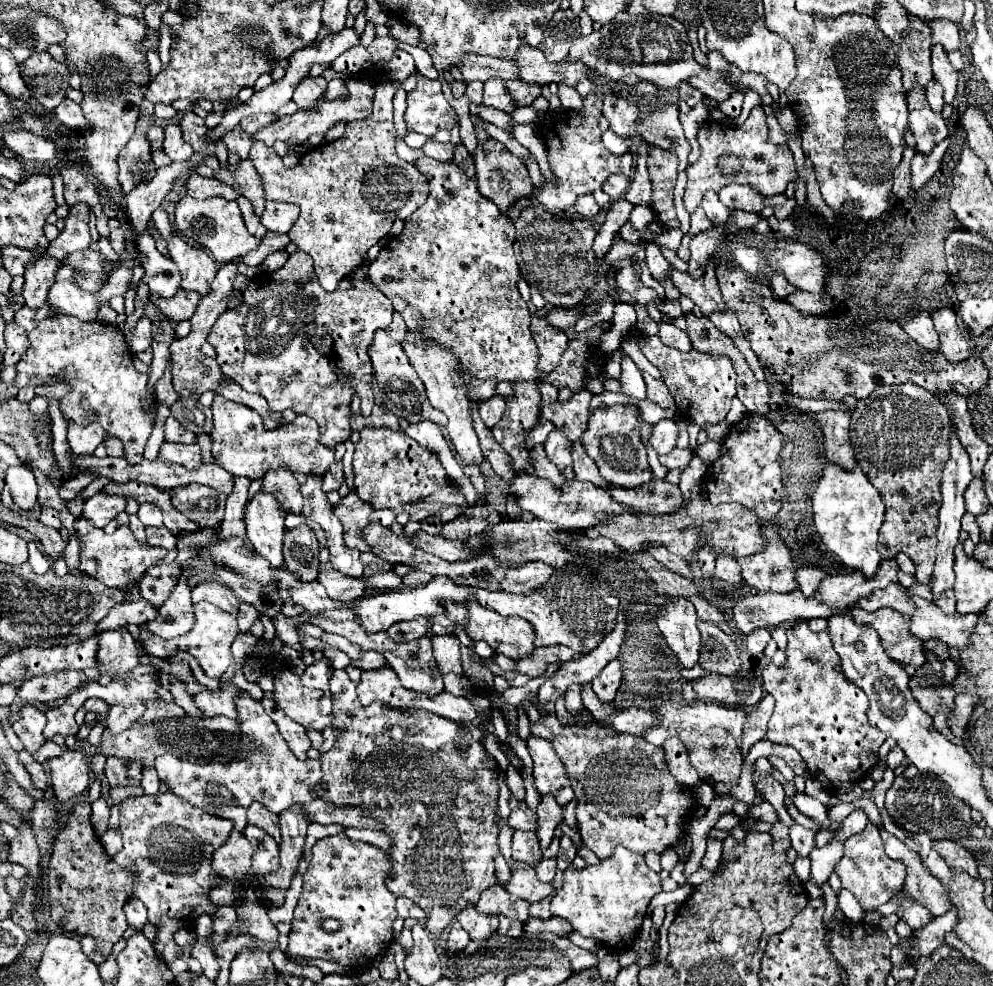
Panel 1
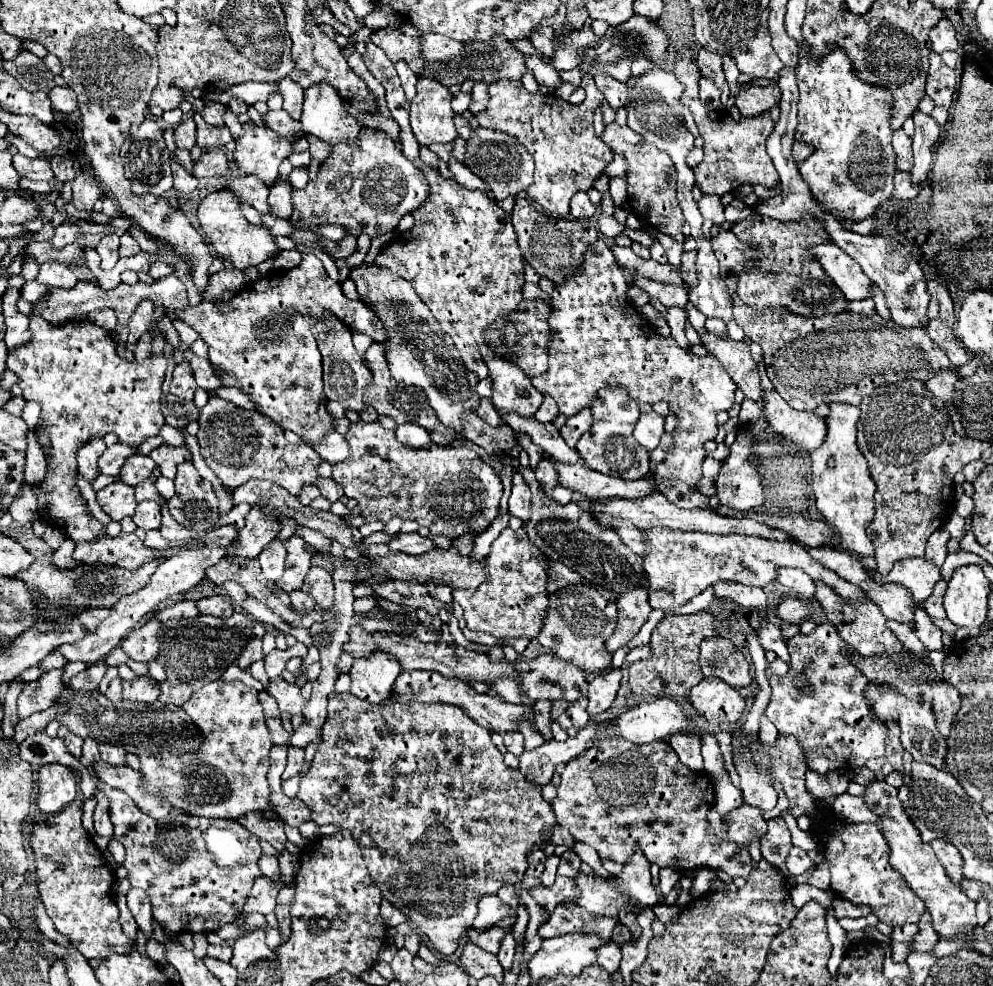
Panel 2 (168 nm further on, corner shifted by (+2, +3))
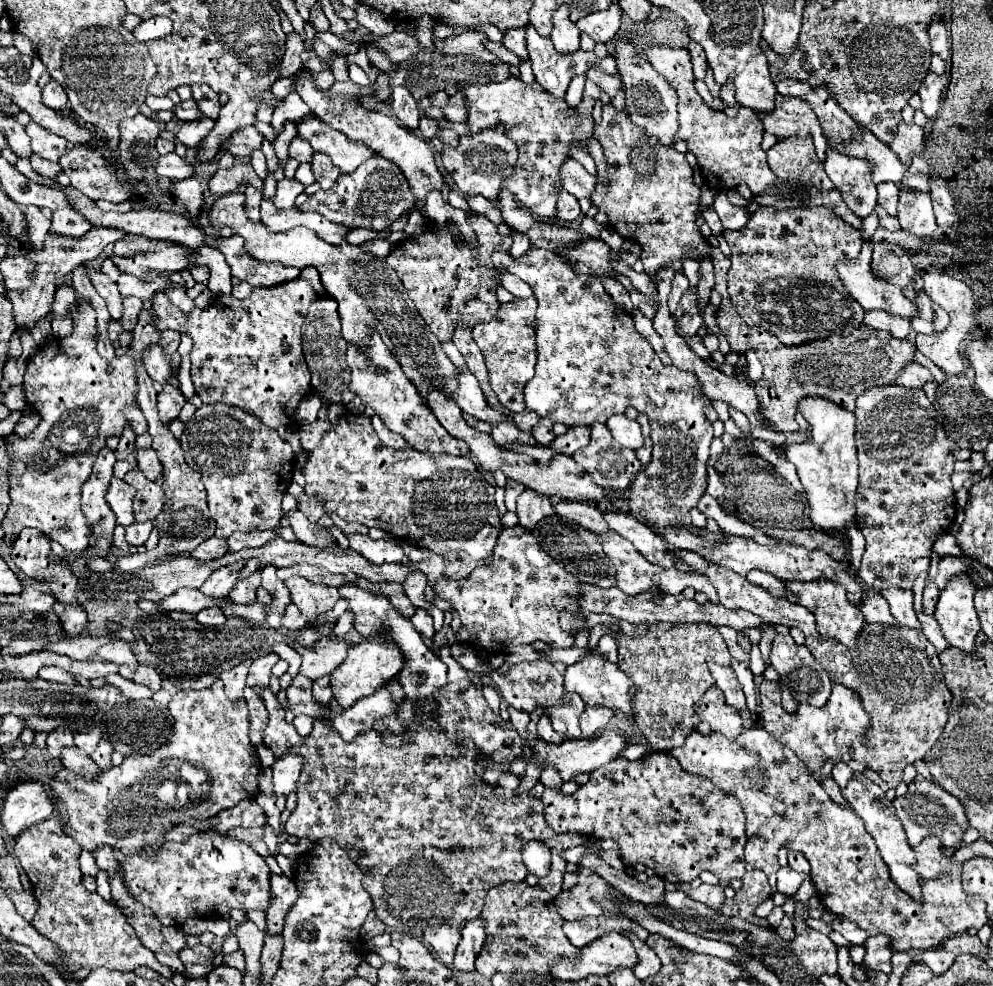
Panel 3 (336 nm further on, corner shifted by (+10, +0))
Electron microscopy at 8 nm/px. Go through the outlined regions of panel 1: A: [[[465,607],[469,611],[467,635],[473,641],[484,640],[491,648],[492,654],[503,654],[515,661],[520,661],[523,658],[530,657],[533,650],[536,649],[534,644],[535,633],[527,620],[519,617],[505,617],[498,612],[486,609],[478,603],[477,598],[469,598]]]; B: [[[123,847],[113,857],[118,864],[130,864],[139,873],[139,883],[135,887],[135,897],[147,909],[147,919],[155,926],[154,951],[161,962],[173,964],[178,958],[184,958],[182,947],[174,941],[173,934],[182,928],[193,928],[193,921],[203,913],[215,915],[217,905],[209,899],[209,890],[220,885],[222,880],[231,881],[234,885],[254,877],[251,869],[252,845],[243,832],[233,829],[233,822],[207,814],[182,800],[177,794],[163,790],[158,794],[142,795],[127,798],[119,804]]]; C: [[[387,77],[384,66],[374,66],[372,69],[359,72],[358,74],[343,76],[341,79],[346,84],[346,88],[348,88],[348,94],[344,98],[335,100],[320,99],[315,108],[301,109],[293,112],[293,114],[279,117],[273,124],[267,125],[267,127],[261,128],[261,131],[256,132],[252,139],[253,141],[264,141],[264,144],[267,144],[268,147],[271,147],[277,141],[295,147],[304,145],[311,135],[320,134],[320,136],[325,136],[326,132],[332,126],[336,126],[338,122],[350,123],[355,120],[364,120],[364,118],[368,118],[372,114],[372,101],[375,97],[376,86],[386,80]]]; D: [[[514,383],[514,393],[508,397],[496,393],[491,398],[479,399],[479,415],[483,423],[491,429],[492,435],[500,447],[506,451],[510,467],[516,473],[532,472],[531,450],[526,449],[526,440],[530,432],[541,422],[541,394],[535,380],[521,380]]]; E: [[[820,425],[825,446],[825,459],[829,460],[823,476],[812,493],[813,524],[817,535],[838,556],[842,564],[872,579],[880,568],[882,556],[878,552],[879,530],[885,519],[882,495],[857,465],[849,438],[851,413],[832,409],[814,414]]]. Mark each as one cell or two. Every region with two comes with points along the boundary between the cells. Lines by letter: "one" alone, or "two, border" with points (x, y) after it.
A: one
B: two, border (233, 829), (225, 842), (211, 855), (210, 859), (211, 869), (222, 879)
C: one
D: two, border (507, 397), (506, 407), (500, 419), (490, 428)
E: two, border (829, 463), (839, 465), (847, 470), (857, 465)

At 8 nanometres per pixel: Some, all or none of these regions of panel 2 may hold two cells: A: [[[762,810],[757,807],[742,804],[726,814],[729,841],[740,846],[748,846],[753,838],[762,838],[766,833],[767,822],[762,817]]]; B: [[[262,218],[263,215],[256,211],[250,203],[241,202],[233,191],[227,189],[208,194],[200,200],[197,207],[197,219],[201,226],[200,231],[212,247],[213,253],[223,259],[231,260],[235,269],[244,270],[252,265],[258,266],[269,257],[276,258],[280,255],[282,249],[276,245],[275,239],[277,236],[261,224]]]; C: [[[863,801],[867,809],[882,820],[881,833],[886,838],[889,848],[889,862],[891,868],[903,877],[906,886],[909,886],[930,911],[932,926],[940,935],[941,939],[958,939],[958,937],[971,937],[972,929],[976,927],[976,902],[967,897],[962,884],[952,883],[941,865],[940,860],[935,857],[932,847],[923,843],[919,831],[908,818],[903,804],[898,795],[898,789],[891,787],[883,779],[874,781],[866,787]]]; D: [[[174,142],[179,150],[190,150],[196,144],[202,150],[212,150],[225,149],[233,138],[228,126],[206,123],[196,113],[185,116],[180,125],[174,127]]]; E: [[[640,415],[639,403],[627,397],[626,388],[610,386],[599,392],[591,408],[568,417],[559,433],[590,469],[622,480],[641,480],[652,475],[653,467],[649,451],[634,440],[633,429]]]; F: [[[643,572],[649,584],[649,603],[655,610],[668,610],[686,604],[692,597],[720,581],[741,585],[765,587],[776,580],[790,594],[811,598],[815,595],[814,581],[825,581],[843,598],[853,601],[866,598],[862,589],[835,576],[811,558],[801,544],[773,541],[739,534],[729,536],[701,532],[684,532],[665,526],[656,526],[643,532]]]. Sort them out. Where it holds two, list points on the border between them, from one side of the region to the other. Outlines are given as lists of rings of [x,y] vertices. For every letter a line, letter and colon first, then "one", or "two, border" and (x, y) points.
A: one
B: two, border (241, 202), (241, 213), (253, 224), (260, 224)
C: one
D: two, border (192, 114), (196, 126), (197, 143)
E: two, border (591, 408), (591, 424), (578, 439), (575, 448)
F: two, border (775, 579), (774, 574), (781, 567), (791, 566), (800, 568), (813, 581)

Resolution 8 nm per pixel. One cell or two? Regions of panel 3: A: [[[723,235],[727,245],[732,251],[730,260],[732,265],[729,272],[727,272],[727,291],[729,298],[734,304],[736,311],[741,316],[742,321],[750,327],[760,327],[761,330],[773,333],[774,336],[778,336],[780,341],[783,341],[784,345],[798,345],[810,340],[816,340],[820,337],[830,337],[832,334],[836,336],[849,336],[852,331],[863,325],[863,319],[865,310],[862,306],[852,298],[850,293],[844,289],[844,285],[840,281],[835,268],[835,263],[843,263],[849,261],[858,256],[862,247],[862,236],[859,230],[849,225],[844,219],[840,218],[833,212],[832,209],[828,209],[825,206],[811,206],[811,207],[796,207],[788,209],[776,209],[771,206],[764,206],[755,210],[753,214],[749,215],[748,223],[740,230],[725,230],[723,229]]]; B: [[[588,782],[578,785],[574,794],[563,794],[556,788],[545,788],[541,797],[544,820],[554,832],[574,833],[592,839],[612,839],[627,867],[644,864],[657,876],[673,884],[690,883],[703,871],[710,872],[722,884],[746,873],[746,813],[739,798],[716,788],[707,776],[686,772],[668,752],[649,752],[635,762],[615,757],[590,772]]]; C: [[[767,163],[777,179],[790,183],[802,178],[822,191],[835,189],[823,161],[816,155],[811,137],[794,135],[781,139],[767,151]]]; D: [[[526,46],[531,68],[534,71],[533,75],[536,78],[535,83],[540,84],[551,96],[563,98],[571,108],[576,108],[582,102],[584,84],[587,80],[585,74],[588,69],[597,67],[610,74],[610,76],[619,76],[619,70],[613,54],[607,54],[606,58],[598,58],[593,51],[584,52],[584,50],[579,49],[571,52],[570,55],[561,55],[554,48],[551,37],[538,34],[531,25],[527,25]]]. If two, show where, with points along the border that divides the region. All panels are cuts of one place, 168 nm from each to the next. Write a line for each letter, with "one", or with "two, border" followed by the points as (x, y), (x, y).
A: one
B: one
C: one
D: two, border (584, 76), (576, 75), (567, 85), (568, 87), (563, 97)

